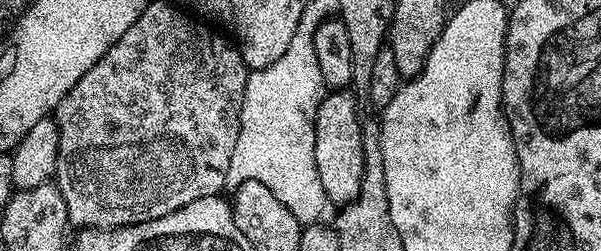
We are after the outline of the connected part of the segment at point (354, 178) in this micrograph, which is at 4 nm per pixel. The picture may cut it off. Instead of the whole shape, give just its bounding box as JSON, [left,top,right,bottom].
[316,90,364,205]

